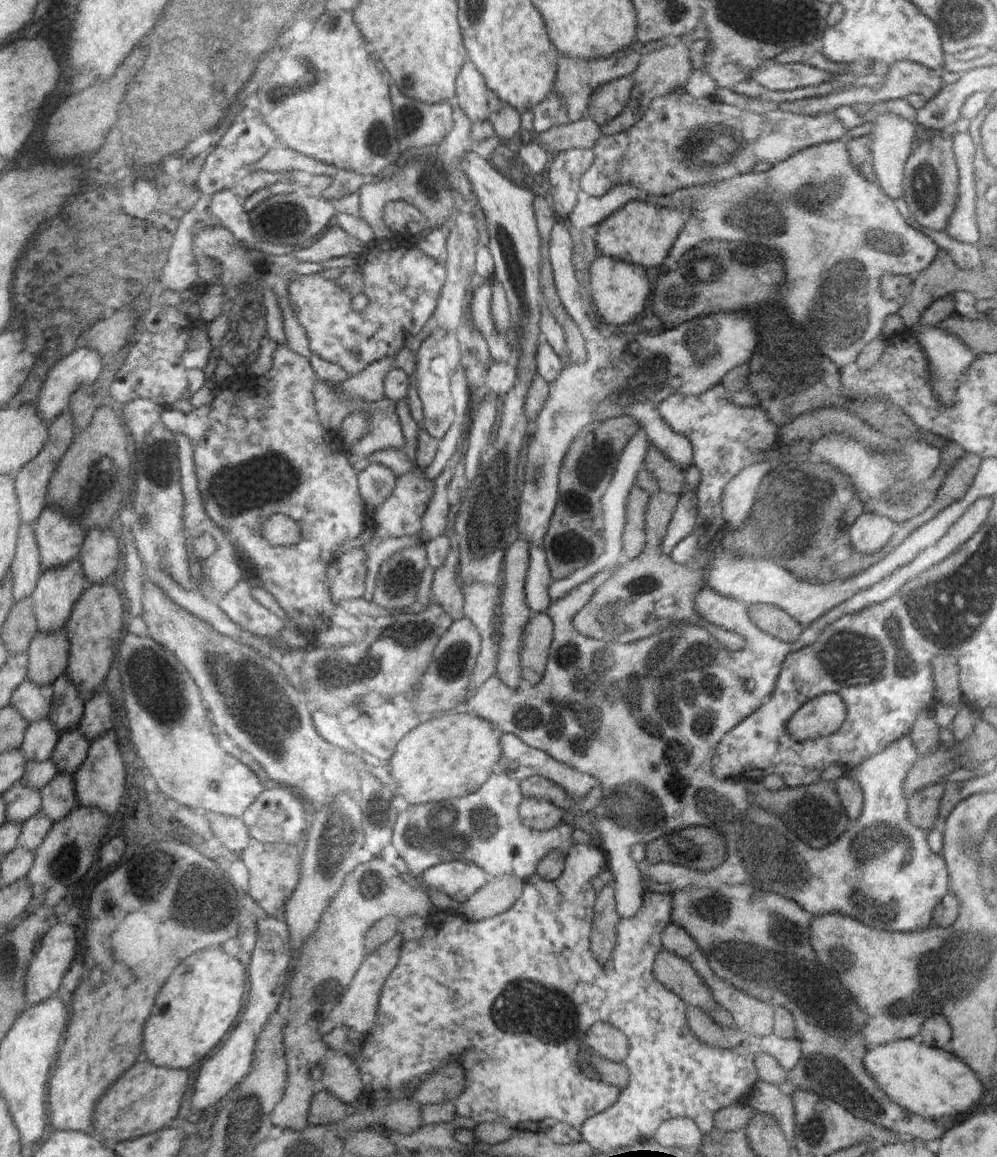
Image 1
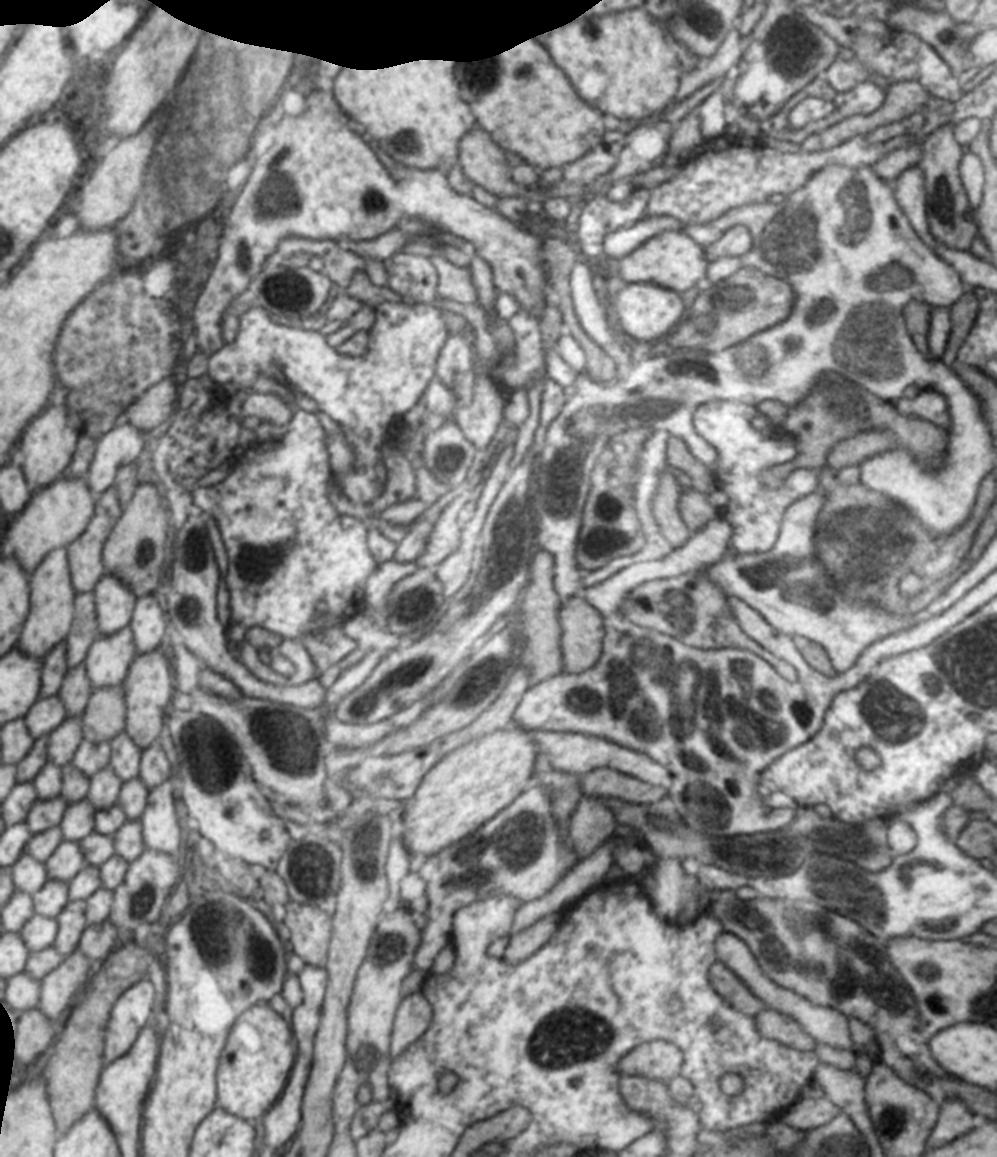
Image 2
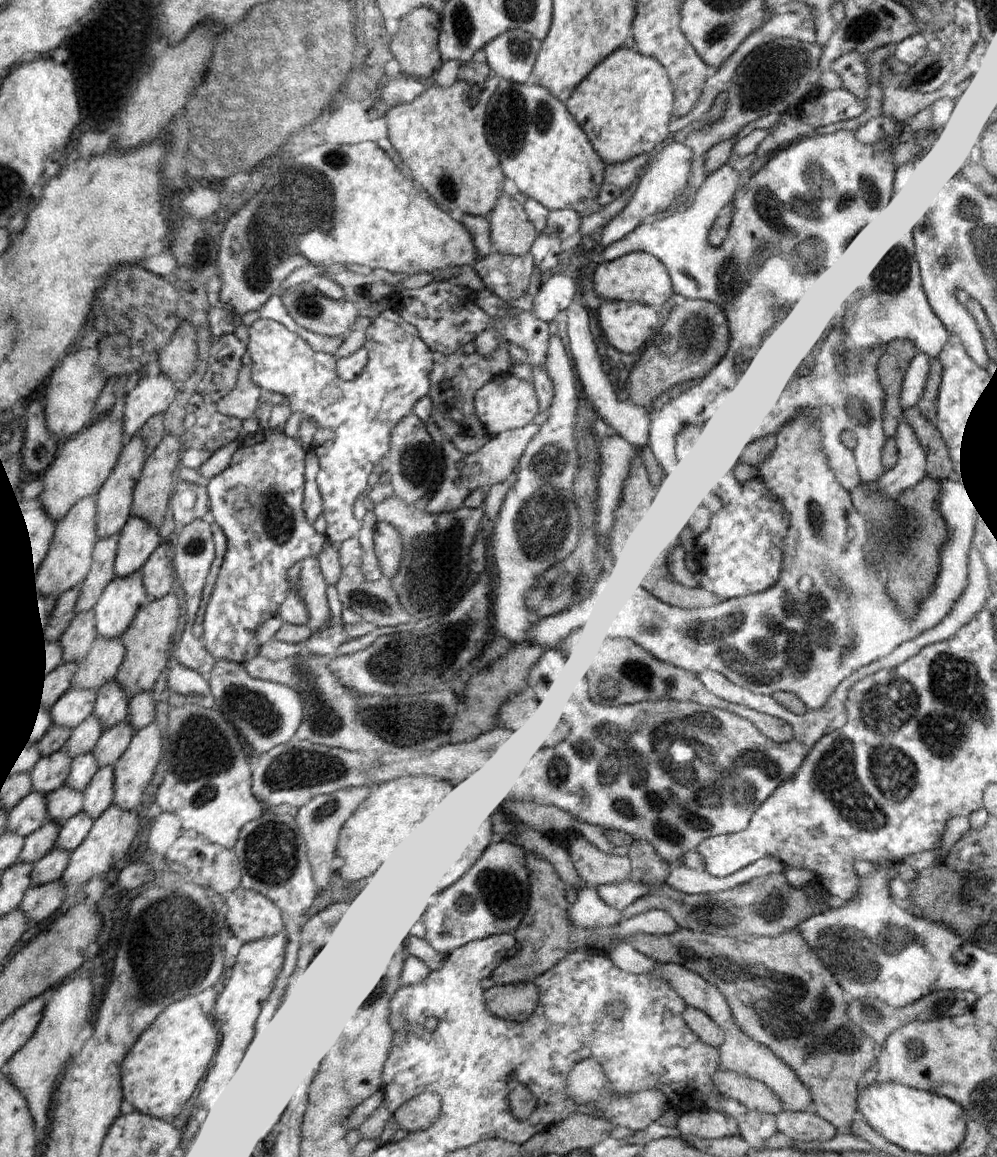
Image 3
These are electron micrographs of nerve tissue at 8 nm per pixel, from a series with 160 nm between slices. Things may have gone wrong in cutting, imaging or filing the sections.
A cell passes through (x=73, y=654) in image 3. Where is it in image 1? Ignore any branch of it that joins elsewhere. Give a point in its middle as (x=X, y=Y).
(x=19, y=631)

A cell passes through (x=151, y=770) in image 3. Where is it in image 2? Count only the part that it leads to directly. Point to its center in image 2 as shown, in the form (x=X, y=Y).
(x=160, y=831)

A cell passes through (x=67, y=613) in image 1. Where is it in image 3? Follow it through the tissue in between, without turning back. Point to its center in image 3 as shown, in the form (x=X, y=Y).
(x=123, y=598)

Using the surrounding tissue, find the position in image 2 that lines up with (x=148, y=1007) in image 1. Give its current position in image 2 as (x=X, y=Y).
(x=218, y=1056)

